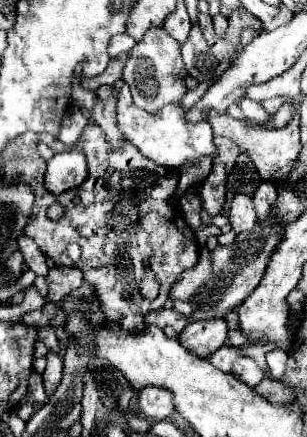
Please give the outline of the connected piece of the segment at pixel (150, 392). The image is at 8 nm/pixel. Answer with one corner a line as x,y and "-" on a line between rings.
148,386
138,392
138,408
146,418
156,418
164,420
174,412
172,404
172,394
164,388

